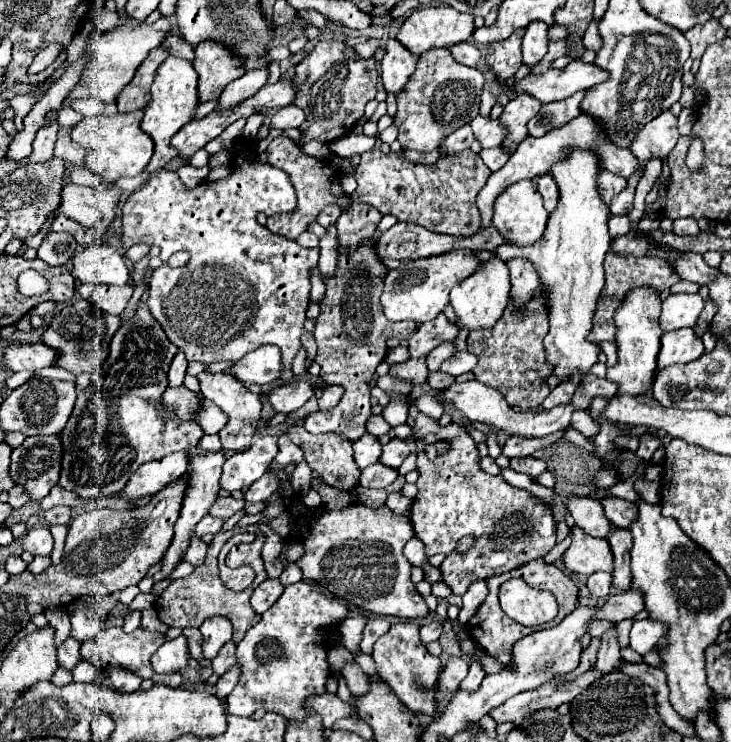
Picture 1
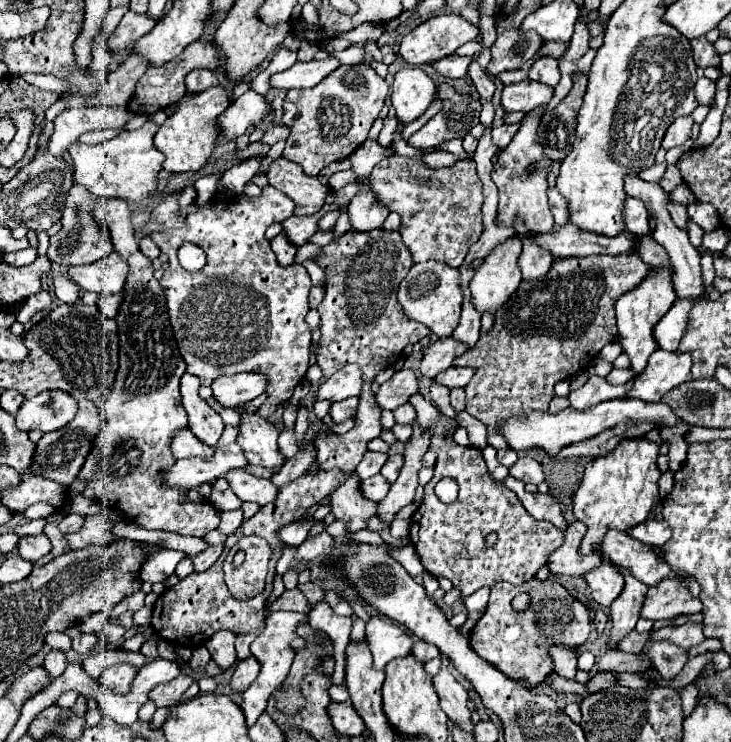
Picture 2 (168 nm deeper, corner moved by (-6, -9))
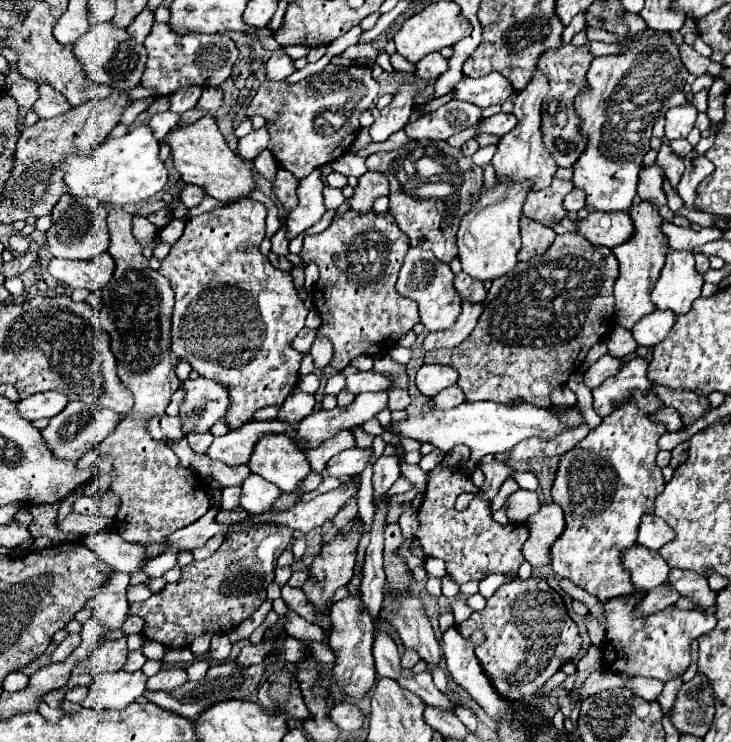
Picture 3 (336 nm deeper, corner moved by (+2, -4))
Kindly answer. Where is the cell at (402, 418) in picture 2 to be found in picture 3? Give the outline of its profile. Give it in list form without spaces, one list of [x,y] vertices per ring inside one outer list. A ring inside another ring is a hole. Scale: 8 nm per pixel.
[[[390,389],[388,397],[390,397],[390,401],[388,401],[390,411],[400,411],[410,405],[410,395],[406,389]]]

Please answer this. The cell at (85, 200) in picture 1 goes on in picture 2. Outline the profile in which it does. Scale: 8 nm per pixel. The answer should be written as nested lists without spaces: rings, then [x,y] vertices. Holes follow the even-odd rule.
[[[98,198],[94,216],[108,228],[114,250],[130,264],[130,274],[124,286],[124,304],[116,318],[120,326],[120,368],[112,392],[98,400],[104,424],[76,478],[86,482],[82,492],[86,498],[124,512],[146,530],[170,530],[182,536],[208,534],[220,524],[220,514],[214,506],[208,502],[192,504],[184,500],[182,490],[160,488],[160,472],[176,462],[170,442],[178,430],[188,426],[188,416],[178,390],[186,362],[180,356],[168,322],[164,294],[152,276],[152,260],[138,250],[126,200]]]

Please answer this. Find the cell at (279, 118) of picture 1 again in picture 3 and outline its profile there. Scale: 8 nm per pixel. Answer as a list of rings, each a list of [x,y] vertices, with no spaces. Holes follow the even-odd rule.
[[[264,127],[258,131],[250,131],[246,137],[238,139],[238,153],[242,159],[252,161],[268,147],[268,141],[270,141],[270,135]]]

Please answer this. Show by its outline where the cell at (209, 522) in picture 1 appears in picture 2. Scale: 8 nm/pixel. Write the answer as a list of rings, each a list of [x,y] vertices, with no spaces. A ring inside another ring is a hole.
[[[230,510],[230,512],[222,512],[222,522],[218,526],[218,530],[226,536],[234,534],[234,530],[240,528],[240,524],[244,522],[242,518],[242,510]]]

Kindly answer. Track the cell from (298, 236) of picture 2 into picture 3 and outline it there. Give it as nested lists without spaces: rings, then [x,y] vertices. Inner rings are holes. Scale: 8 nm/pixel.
[[[280,227],[280,231],[272,237],[272,251],[276,255],[288,255],[288,239],[286,239],[286,227]]]

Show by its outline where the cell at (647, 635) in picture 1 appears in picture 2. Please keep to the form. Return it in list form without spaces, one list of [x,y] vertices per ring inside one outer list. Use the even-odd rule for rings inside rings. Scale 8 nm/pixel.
[[[686,622],[682,626],[668,626],[668,628],[660,628],[656,632],[650,632],[650,642],[674,642],[682,648],[692,648],[700,642],[706,640],[704,632],[702,632],[702,624],[700,622]]]

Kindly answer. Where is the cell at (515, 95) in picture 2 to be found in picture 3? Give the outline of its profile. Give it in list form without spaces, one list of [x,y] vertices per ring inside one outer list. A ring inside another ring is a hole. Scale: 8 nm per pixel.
[[[490,73],[480,79],[464,77],[450,91],[452,91],[454,99],[474,103],[482,109],[496,105],[496,103],[502,105],[504,101],[514,99],[514,95],[516,95],[510,81],[506,81],[506,77],[502,77],[500,73]]]

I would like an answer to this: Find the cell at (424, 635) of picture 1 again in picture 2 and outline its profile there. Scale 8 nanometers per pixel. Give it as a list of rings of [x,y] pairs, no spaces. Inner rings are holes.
[[[418,640],[418,642],[414,644],[414,648],[412,648],[412,654],[418,656],[418,660],[428,662],[428,660],[440,656],[440,650],[438,650],[438,646],[434,646],[434,644],[428,644],[428,642],[424,642],[424,640]]]

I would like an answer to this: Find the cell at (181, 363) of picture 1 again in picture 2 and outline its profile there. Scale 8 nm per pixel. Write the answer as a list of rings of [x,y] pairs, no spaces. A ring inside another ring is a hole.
[[[184,374],[180,380],[182,392],[182,406],[188,414],[190,432],[208,446],[214,446],[224,432],[224,422],[220,414],[216,414],[200,396],[198,396],[200,380],[192,374]]]

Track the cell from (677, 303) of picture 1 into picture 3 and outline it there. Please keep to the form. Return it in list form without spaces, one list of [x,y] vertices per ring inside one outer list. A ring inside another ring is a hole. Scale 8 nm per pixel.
[[[654,311],[654,313],[642,317],[634,325],[632,335],[634,335],[638,345],[654,347],[660,341],[664,341],[664,337],[670,333],[670,329],[674,325],[674,319],[676,319],[676,315],[670,313],[670,311]]]

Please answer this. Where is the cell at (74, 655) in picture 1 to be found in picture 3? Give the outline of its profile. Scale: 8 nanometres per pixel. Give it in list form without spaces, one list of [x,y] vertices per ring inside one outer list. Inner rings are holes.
[[[142,671],[126,673],[102,673],[92,679],[88,697],[80,703],[90,709],[126,709],[126,705],[134,703],[146,689],[148,677]]]

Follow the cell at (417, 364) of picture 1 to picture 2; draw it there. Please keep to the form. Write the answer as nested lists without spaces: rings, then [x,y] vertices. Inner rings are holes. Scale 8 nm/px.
[[[440,338],[440,340],[436,340],[424,352],[424,358],[422,358],[422,364],[420,364],[422,376],[434,378],[434,374],[450,368],[454,358],[458,358],[464,352],[466,352],[466,346],[456,342],[454,338]]]

